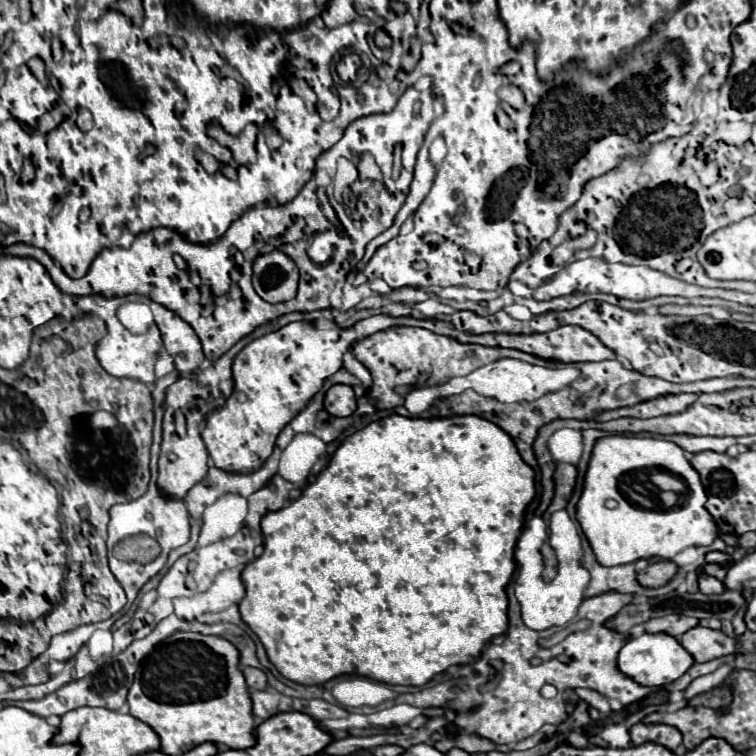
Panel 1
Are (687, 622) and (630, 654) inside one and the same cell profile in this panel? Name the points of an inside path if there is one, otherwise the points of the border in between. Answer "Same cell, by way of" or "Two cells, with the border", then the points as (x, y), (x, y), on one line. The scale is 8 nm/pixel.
Two cells, with the border (646, 631), (650, 633), (670, 634), (671, 636), (676, 636), (679, 639)

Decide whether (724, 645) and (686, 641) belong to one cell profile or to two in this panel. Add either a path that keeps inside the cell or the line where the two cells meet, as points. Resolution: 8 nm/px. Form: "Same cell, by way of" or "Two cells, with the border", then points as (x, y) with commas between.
Same cell, by way of (714, 635)

